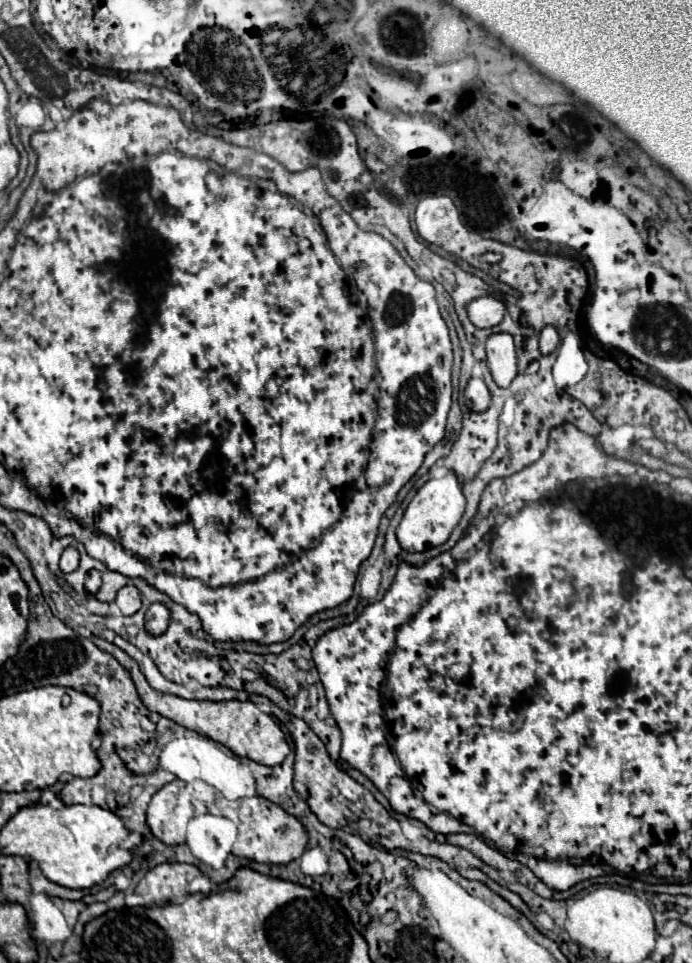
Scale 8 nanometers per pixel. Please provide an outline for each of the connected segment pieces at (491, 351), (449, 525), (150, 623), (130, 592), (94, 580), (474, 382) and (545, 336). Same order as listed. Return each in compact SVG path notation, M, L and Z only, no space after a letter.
M492 334L486 342L486 360L494 382L500 388L508 388L518 374L518 358L514 338L510 334Z
M446 472L446 476L442 478L430 478L408 504L404 518L396 530L400 546L410 552L424 552L428 548L444 544L454 526L460 522L464 508L466 508L466 498L462 492L462 482L454 472Z
M160 602L150 604L150 608L146 610L146 630L154 636L166 632L168 618L170 618L170 612L164 604L160 604Z
M124 586L118 590L114 602L124 616L130 616L130 614L140 610L140 592L134 586Z
M90 570L90 572L86 574L86 590L88 590L90 594L96 594L98 588L100 588L100 584L102 584L100 572L98 572L98 570Z
M470 378L464 396L474 412L484 412L490 406L490 390L482 378Z
M546 326L546 328L542 330L542 334L540 334L540 352L542 352L542 354L550 354L550 352L556 350L558 344L560 344L558 330Z

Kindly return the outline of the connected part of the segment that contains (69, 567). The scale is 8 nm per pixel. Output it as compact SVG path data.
M66 548L62 552L62 558L60 558L60 568L62 572L74 572L78 568L78 562L80 562L80 554L76 548Z

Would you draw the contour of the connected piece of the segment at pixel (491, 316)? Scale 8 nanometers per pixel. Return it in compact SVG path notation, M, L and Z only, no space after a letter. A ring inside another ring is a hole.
M480 296L468 304L468 316L476 328L492 328L500 324L506 306L494 296Z

